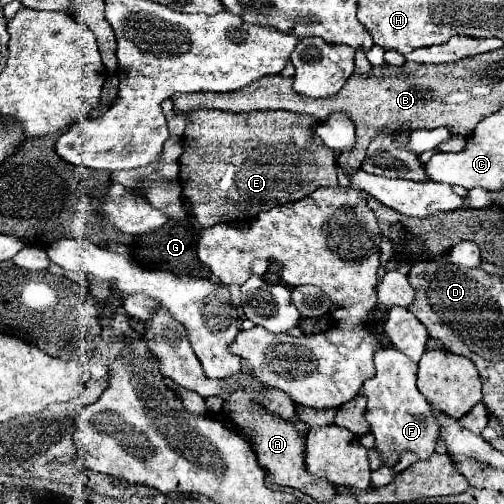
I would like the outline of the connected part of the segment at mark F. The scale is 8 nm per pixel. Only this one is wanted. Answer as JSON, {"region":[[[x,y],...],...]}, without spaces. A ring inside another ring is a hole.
{"region":[[[392,347],[378,349],[374,363],[376,375],[364,383],[362,393],[368,399],[366,421],[370,423],[370,433],[376,439],[376,451],[384,459],[394,457],[394,461],[398,461],[402,453],[416,453],[420,461],[426,461],[440,443],[440,429],[434,419],[432,405],[416,387],[418,363]]]}

